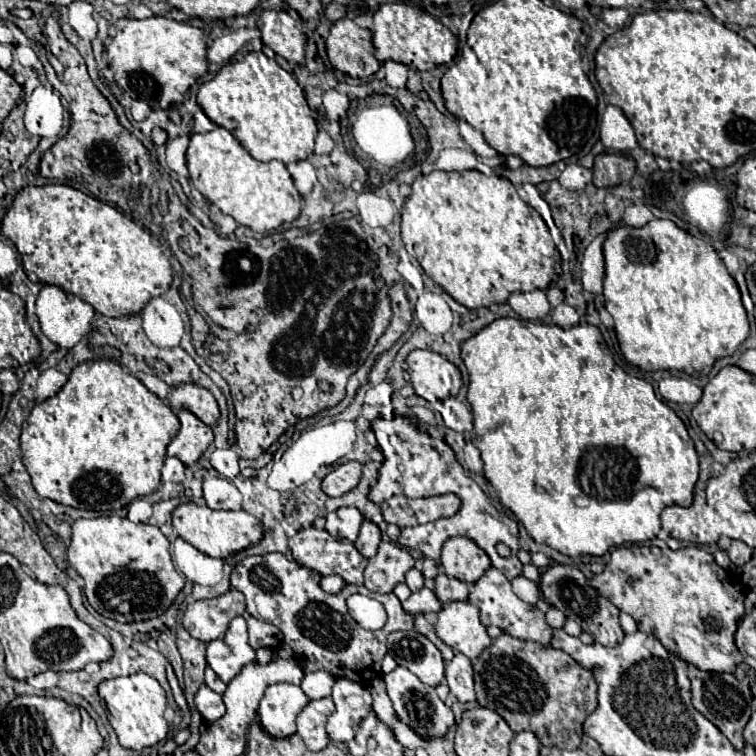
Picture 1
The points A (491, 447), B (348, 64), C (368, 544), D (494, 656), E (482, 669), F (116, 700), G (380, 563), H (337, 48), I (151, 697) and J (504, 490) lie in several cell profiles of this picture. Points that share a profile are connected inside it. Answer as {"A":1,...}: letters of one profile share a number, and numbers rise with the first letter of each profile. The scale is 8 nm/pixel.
{"A":1,"B":2,"C":3,"D":4,"E":4,"F":5,"G":6,"H":2,"I":5,"J":1}

